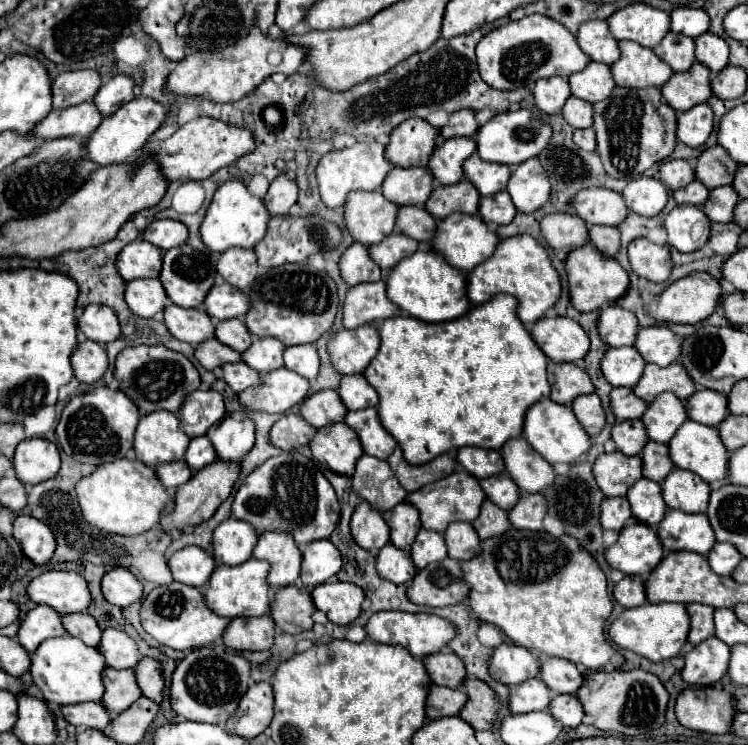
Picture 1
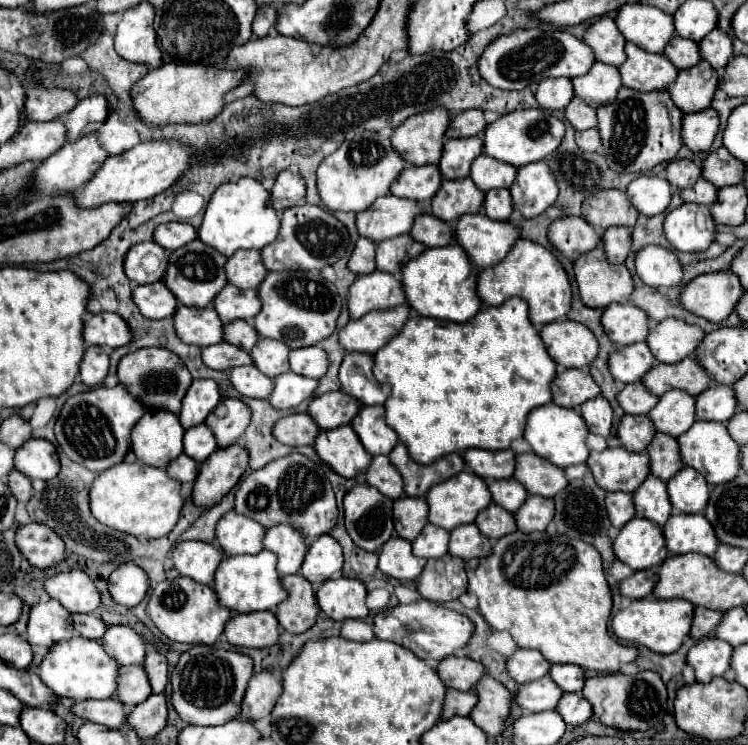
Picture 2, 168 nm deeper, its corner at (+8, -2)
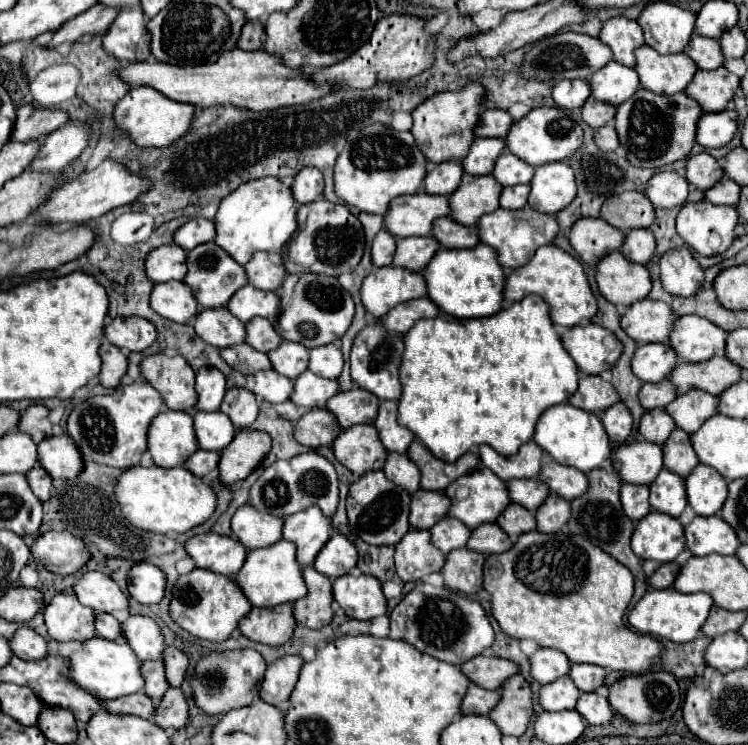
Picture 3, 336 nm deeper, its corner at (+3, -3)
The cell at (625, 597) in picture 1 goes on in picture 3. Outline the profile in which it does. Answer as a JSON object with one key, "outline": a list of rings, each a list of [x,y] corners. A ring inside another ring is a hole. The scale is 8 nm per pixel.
{"outline":[[[666,563],[666,565],[660,565],[648,579],[646,579],[646,583],[648,583],[648,587],[652,587],[652,589],[670,589],[672,587],[672,583],[674,583],[674,579],[676,579],[676,575],[678,575],[678,563]]]}

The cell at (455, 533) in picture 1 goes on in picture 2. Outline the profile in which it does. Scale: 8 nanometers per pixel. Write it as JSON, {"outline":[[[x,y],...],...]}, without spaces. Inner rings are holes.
{"outline":[[[463,524],[451,530],[449,554],[459,556],[463,560],[471,560],[471,558],[489,556],[491,550],[493,550],[491,540],[479,532],[477,524]]]}

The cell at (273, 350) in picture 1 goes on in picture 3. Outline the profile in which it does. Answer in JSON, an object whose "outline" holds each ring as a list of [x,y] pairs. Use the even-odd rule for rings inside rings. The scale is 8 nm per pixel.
{"outline":[[[282,341],[276,349],[268,353],[272,369],[284,377],[298,377],[302,371],[308,369],[308,349],[304,345]]]}

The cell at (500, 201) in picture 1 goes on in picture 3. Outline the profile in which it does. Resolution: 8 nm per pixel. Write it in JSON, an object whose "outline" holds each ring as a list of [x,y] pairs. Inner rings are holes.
{"outline":[[[514,185],[514,187],[504,187],[500,195],[500,207],[502,209],[522,209],[526,207],[530,187],[528,185]]]}

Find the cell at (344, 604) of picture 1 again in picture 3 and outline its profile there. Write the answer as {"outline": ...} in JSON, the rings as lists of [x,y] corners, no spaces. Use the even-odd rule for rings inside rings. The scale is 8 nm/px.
{"outline":[[[342,575],[334,579],[332,595],[350,619],[368,621],[386,613],[386,599],[376,577]]]}

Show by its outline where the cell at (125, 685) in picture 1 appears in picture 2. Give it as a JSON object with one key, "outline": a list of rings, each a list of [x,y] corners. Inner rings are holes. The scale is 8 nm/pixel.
{"outline":[[[133,664],[133,666],[121,666],[119,668],[119,690],[117,690],[117,698],[125,704],[125,706],[137,706],[141,702],[145,702],[151,696],[151,684],[147,678],[147,672],[141,664]]]}

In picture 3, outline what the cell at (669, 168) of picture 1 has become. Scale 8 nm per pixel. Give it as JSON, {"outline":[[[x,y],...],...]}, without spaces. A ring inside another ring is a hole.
{"outline":[[[708,153],[692,155],[686,161],[686,181],[700,191],[710,189],[718,179],[722,179],[722,175],[720,163]]]}

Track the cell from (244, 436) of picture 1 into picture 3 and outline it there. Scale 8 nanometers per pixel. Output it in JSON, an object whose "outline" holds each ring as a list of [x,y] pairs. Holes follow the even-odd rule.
{"outline":[[[232,387],[226,391],[220,411],[230,417],[236,431],[248,429],[258,417],[258,399],[252,391],[242,387]]]}

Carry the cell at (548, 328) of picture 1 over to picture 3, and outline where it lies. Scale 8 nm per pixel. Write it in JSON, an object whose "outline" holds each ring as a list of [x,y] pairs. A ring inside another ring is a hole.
{"outline":[[[586,323],[570,327],[560,335],[564,349],[570,353],[570,357],[574,359],[574,363],[582,373],[598,375],[618,361],[622,353],[622,343],[608,331],[608,347],[606,347],[604,343],[606,331],[608,329],[596,323]]]}

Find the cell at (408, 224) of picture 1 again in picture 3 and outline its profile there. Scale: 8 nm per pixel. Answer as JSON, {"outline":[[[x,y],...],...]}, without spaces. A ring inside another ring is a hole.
{"outline":[[[440,217],[434,221],[432,237],[446,249],[460,249],[460,247],[478,245],[476,227],[464,227],[450,217]]]}

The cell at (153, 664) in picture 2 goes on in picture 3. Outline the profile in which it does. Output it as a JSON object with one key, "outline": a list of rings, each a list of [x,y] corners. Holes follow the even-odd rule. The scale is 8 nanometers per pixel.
{"outline":[[[166,647],[164,655],[162,655],[162,661],[164,661],[168,685],[170,687],[180,687],[180,683],[184,679],[184,673],[186,673],[186,667],[188,667],[188,657],[176,647]]]}

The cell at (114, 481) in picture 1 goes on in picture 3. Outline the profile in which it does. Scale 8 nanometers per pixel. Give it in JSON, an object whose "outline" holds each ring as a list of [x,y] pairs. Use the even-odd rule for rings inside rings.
{"outline":[[[130,467],[116,477],[114,497],[122,515],[138,529],[150,533],[186,533],[204,523],[216,507],[216,495],[208,485],[184,467]]]}

